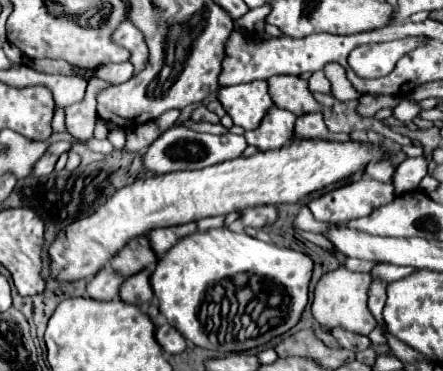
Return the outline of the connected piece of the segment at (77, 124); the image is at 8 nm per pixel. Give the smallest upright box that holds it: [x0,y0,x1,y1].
[66,80,112,140]

